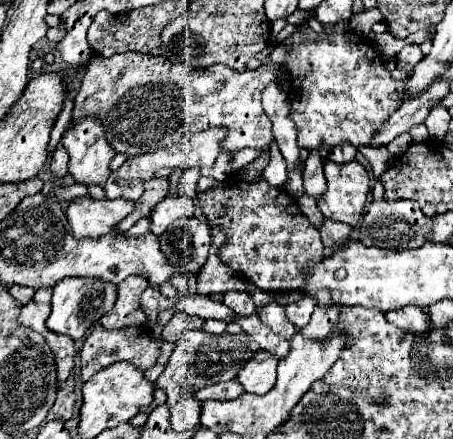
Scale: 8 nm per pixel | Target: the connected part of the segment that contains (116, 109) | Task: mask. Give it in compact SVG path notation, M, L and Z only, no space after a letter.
M137 51L119 53L109 59L95 55L87 63L81 89L75 97L73 117L99 115L111 147L129 157L169 147L185 133L197 133L217 125L229 129L221 149L259 149L273 143L271 121L261 107L261 89L275 79L271 67L279 65L265 61L257 71L235 71L217 63L195 71L161 55L147 57Z

